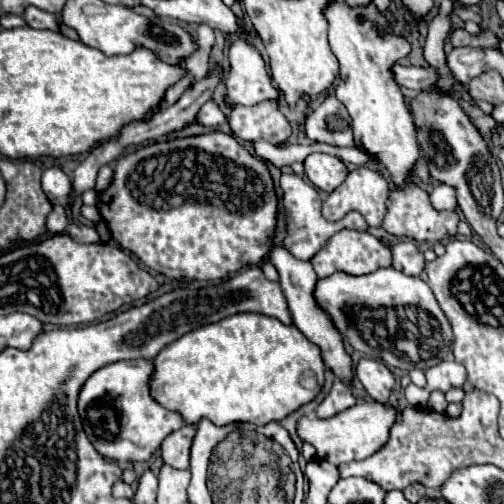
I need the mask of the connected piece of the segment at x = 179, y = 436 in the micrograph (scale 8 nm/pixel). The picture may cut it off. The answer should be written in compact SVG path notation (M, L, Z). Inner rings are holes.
M182 425L178 431L170 433L162 441L162 447L160 447L164 463L176 469L188 469L190 445L192 445L194 435L196 435L196 429L192 425Z

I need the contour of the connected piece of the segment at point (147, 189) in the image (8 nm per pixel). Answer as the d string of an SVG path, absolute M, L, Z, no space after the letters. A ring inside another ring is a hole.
M212 131L206 135L198 135L198 137L184 137L184 139L174 139L174 141L166 141L166 143L154 143L154 145L148 145L144 149L138 149L134 153L120 157L116 163L116 171L114 171L114 179L112 179L110 187L100 193L98 211L104 217L104 221L108 223L112 237L124 249L134 253L150 269L154 269L170 279L186 279L188 277L188 279L198 279L198 281L210 281L210 279L222 279L222 277L234 275L242 267L252 267L252 265L262 263L262 259L266 257L266 253L270 249L272 233L276 227L276 205L278 205L278 199L276 199L274 185L272 185L266 163L262 159L258 159L256 155L248 153L232 135Z

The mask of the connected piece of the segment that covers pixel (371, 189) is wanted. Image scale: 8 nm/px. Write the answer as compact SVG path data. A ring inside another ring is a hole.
M358 167L358 169L350 171L348 177L346 177L346 181L328 195L328 199L326 199L324 205L322 205L322 215L324 215L328 221L338 221L338 219L342 219L348 211L358 211L358 213L366 219L366 223L368 223L370 227L380 227L380 225L382 225L382 219L384 219L384 215L386 215L388 193L390 193L388 181L386 181L378 171L368 169L368 167Z

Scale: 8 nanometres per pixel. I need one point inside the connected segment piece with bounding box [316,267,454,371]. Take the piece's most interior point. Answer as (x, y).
(353, 302)

